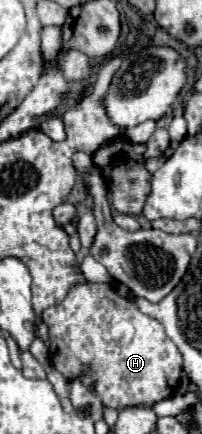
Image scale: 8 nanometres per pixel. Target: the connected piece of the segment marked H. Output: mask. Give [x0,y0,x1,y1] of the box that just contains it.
[42,283,182,411]

